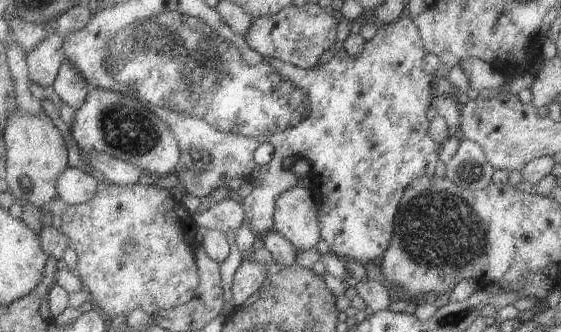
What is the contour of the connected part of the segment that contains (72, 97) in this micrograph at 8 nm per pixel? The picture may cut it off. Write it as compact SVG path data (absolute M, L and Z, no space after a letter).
M68 58L62 62L53 87L55 93L76 111L86 102L91 89L90 84L82 78L82 74L78 74Z

